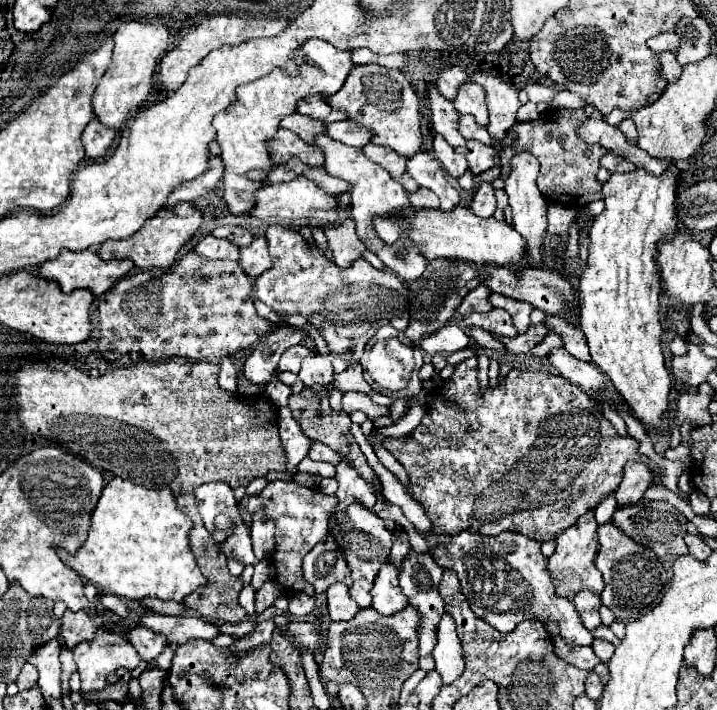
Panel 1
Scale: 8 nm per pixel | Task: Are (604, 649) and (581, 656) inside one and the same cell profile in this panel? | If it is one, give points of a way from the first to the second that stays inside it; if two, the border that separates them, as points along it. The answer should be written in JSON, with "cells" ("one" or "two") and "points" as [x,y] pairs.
{"cells":"two","points":[[591,646],[593,648],[593,651],[595,652],[595,655],[597,655],[597,657],[601,659],[602,664]]}

